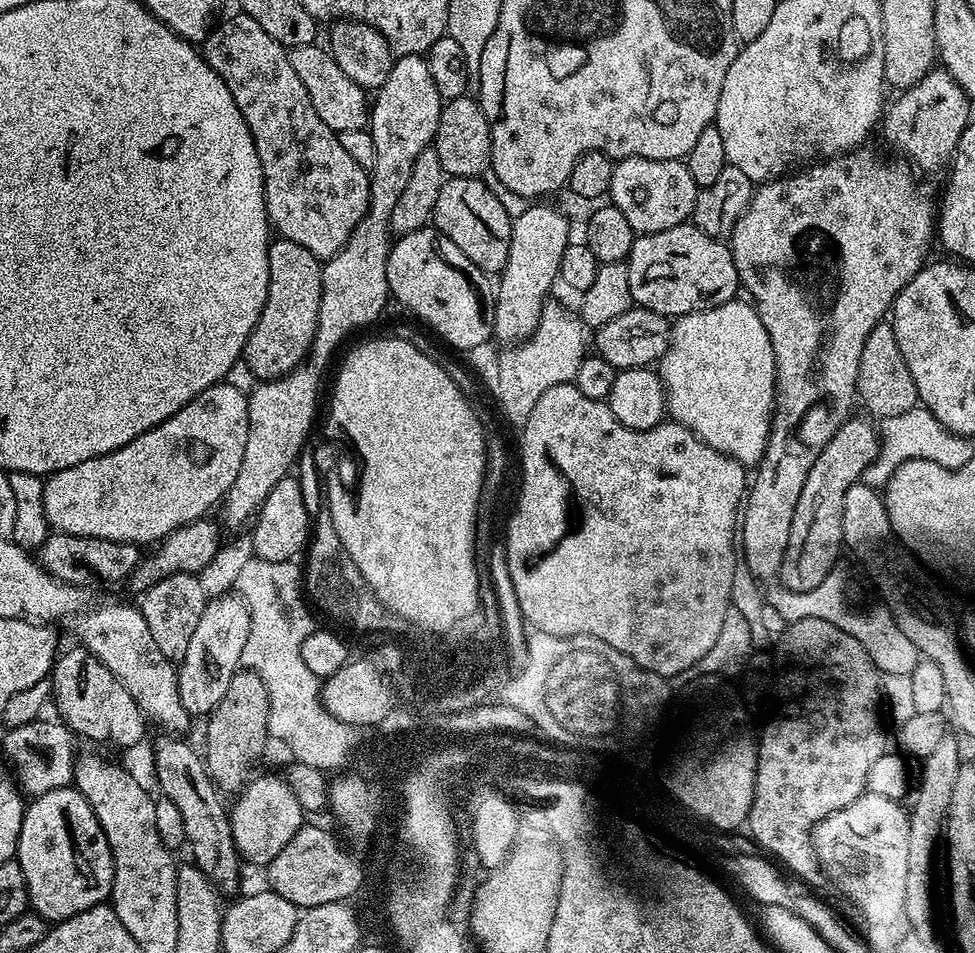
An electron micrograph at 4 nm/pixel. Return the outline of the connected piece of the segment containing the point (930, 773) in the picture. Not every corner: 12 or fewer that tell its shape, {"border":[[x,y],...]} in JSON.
{"border":[[957,737],[923,757],[907,809],[903,919],[932,916],[932,863],[958,767]]}

